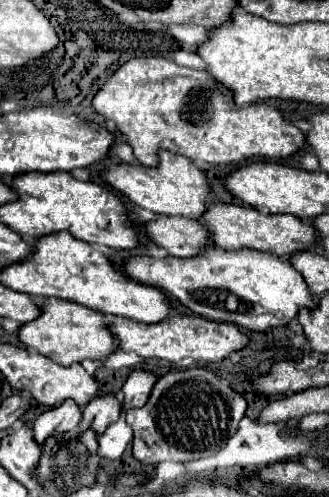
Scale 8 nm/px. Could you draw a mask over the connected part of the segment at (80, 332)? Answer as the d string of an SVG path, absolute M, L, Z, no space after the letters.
M43 298L39 308L41 308L39 318L19 328L19 340L27 348L37 350L39 354L63 366L71 362L83 362L87 358L101 360L115 350L115 338L107 330L107 322L103 314L61 298Z

